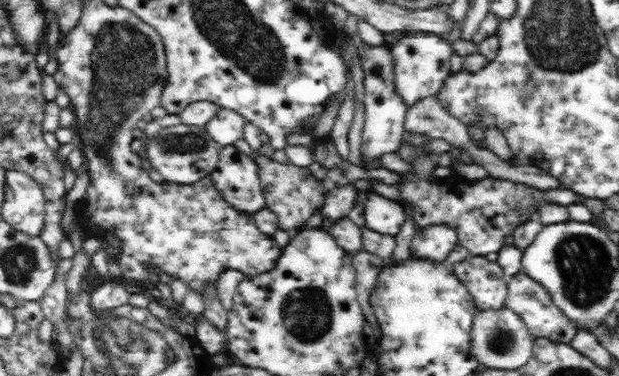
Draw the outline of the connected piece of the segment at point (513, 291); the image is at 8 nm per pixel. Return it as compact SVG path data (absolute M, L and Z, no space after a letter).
M522 271L510 277L506 286L508 292L503 305L509 306L525 320L529 332L535 339L543 336L553 341L570 342L580 330L574 321L569 320L552 304L547 292Z

